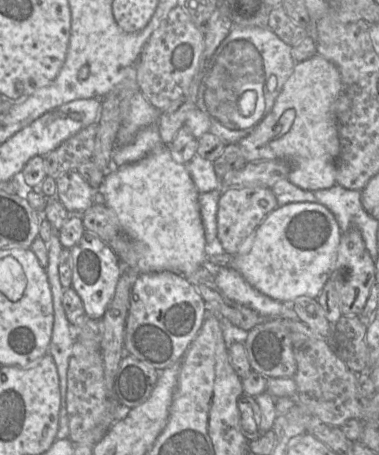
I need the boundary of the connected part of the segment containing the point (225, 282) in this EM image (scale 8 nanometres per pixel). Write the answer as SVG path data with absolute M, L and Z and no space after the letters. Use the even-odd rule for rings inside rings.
M231 267L219 268L214 274L220 291L230 300L249 307L266 317L282 317L298 320L292 303L276 301L251 286L243 276Z

